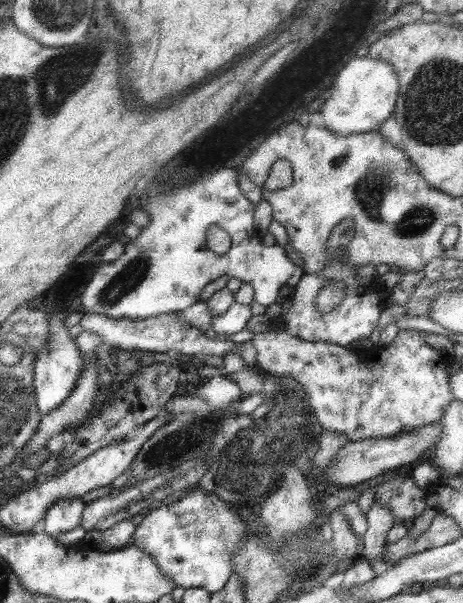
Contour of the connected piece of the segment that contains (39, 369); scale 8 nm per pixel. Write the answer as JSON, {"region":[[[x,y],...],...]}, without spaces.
{"region":[[[48,315],[47,324],[49,327],[49,339],[40,351],[36,353],[33,363],[33,380],[32,387],[34,393],[34,402],[39,416],[44,416],[53,408],[58,407],[65,397],[70,395],[71,387],[75,379],[79,376],[82,355],[76,345],[73,344],[72,338],[68,336],[67,329],[63,326],[64,319],[68,315]]]}

